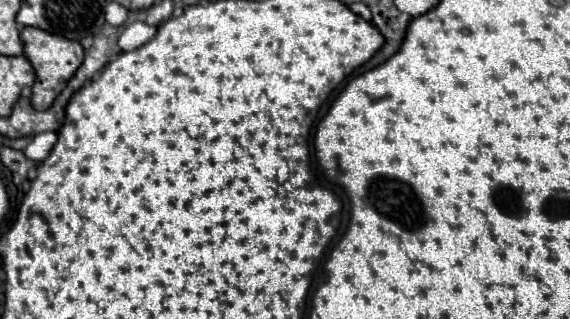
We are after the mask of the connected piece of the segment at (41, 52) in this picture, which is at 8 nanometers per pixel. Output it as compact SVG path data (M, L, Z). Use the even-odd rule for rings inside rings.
M24 28L20 32L20 40L24 44L24 56L30 60L34 72L36 72L36 82L32 86L32 96L30 96L30 104L36 110L46 110L54 98L62 92L62 88L66 86L66 82L72 78L72 74L78 70L78 66L84 60L84 50L80 46L80 42L74 40L66 40L62 36L54 36L48 34L44 30L38 28Z

